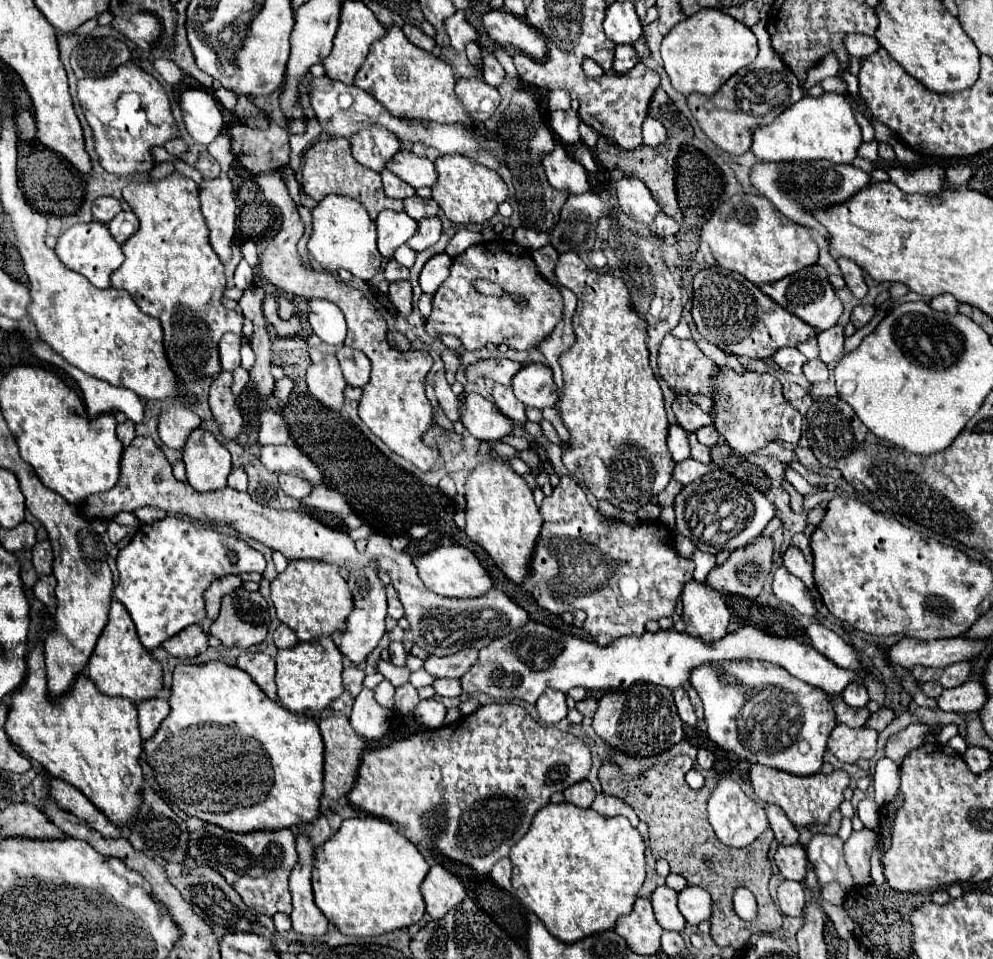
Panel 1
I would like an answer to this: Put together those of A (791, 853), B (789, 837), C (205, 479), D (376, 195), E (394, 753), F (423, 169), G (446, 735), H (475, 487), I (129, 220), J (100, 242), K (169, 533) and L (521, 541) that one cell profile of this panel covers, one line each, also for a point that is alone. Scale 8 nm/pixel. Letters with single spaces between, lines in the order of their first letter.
A
B
C
D
E G
F
H L
I
J
K

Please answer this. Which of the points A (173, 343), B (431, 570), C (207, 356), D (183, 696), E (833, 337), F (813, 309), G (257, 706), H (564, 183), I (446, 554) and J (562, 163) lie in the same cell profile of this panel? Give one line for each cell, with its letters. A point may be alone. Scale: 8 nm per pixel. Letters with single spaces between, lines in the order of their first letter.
A C
B I
D G
E
F
H J

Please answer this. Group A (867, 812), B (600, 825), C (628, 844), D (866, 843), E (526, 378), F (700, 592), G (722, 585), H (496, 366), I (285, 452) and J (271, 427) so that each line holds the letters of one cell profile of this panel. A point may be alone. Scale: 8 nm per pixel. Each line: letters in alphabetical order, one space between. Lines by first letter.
A
B C
D
E
F
G
H
I
J

